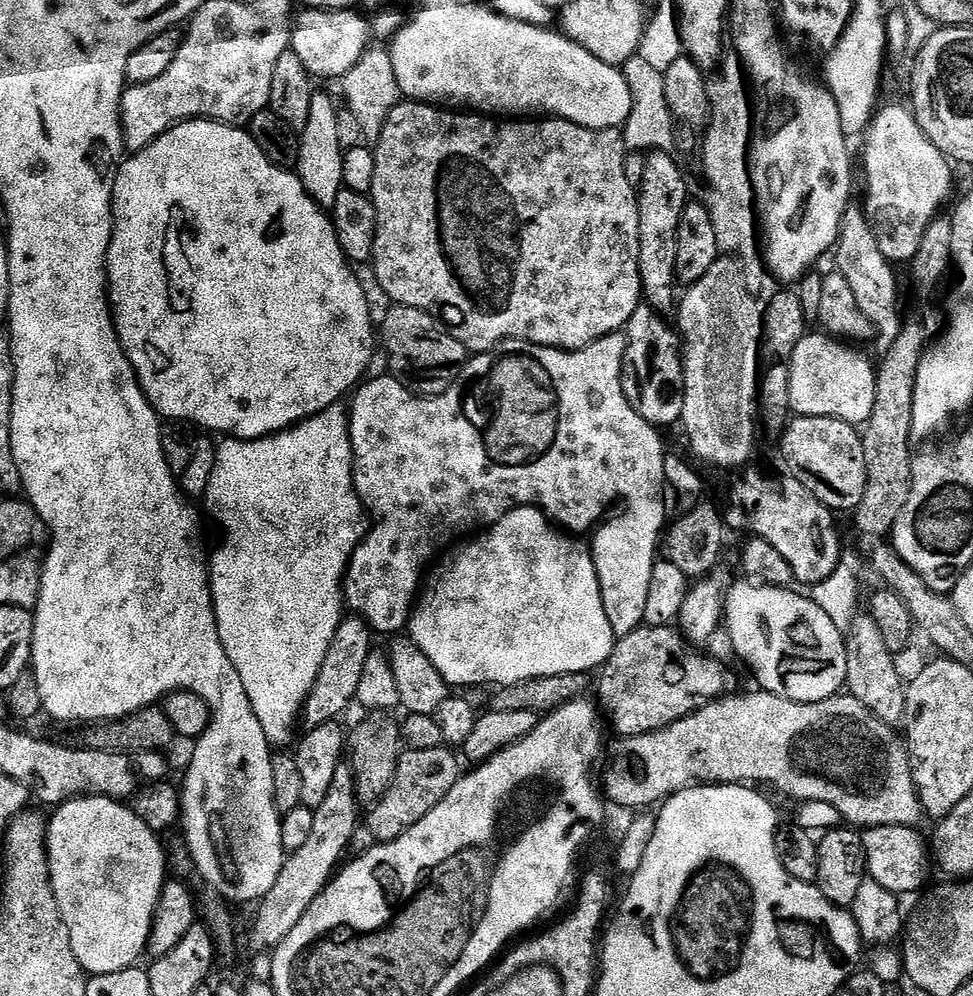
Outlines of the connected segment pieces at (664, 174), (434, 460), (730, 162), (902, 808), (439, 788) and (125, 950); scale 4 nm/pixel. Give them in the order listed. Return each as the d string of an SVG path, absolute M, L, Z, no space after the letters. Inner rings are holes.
M649 151L644 156L646 170L642 170L642 182L638 189L640 197L640 283L647 303L651 304L661 314L668 314L671 308L673 311L678 300L678 292L676 296L676 282L678 282L676 268L678 242L676 235L678 234L679 219L682 218L684 208L690 203L688 184L684 181L684 172L674 157L672 152Z
M623 331L612 332L576 352L566 352L562 348L543 348L525 340L505 340L504 343L491 348L489 352L473 355L460 370L460 375L450 386L450 390L446 390L441 396L431 398L415 395L401 380L394 379L390 374L376 376L373 380L365 379L359 385L358 391L351 397L353 400L348 413L348 433L352 443L350 453L352 484L356 487L357 494L360 495L361 502L359 503L363 505L366 512L366 507L368 507L368 512L372 515L372 529L369 530L368 536L366 532L360 543L356 545L352 559L348 562L348 575L344 577L344 603L351 611L352 608L356 611L353 613L363 620L373 633L400 634L407 629L414 605L418 600L418 593L421 591L420 575L423 574L424 567L435 558L439 548L444 548L447 544L452 543L455 545L461 538L477 530L491 528L515 508L529 506L539 508L549 520L577 537L584 538L587 532L592 532L592 540L590 539L592 561L598 574L602 602L606 610L606 618L612 627L613 637L619 638L630 634L645 623L646 598L650 598L650 582L653 580L652 575L658 563L656 551L657 554L661 551L662 537L665 535L666 525L670 520L668 504L664 501L666 448L664 448L663 438L660 437L663 435L658 431L656 425L646 422L646 418L636 413L634 406L630 406L622 390L622 370L627 345L628 338Z
M725 55L712 77L714 82L712 78L707 85L712 119L706 128L704 153L700 156L704 180L708 183L706 205L713 219L719 251L739 264L744 272L746 290L760 298L763 297L764 283L770 280L770 273L762 259L762 244L758 239L758 205L750 167L754 105L739 56Z
M755 690L749 696L725 695L723 698L713 700L704 708L699 708L696 712L691 712L685 720L674 722L670 727L663 728L657 732L647 732L641 736L626 736L617 739L616 745L611 745L606 756L604 768L604 780L602 776L602 792L609 805L617 804L620 808L636 808L632 810L648 810L653 806L680 792L683 788L693 786L707 786L709 784L742 784L745 786L761 786L769 784L772 788L777 788L780 792L785 792L788 796L793 796L796 800L813 800L813 805L834 806L838 810L841 821L855 826L857 829L865 830L874 827L898 826L916 828L919 825L922 809L920 807L920 795L916 792L916 783L912 777L912 760L908 756L908 746L905 737L893 725L880 721L870 709L849 694L837 694L829 700L822 702L794 702L781 696L775 696L772 692Z
M448 746L432 750L401 751L394 782L383 798L371 807L369 812L372 813L366 821L366 827L373 831L377 842L397 840L402 834L406 834L418 822L422 822L422 818L426 818L426 814L430 814L430 810L434 810L434 806L438 806L438 802L442 802L442 798L446 798L450 790L454 790L461 778L462 769L461 761L458 756L456 761L452 752L455 751Z
M82 796L75 800L67 800L53 812L56 813L48 820L48 869L52 879L54 898L58 902L58 910L62 914L62 922L66 922L66 930L70 934L70 946L74 950L74 958L83 961L87 971L92 976L114 974L116 970L126 970L139 961L136 959L139 958L141 950L147 949L155 907L158 906L160 895L166 883L164 848L160 845L161 837L149 830L146 822L142 822L142 818L138 818L132 813L132 809L127 803L114 800L110 796Z

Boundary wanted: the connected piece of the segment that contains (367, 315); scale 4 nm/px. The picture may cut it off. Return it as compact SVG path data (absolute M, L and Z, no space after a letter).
M200 119L186 120L163 132L153 144L146 146L141 152L129 155L117 167L114 194L112 195L112 241L108 247L108 298L112 305L112 319L116 321L116 336L124 347L126 358L132 363L140 389L143 390L144 396L152 403L152 407L161 417L169 416L172 420L193 420L194 423L201 424L209 433L225 432L223 435L228 438L257 440L263 436L272 436L275 432L285 432L293 424L300 424L303 420L308 420L310 417L318 415L319 412L324 412L330 406L341 403L345 399L343 396L347 397L365 379L364 371L372 364L372 351L376 348L376 340L378 342L378 332L375 327L372 329L372 308L368 305L368 296L364 293L359 278L352 273L353 265L344 256L329 213L321 205L314 203L295 171L279 168L278 165L272 164L270 158L266 158L266 154L262 154L262 150L254 142L252 135L243 127L236 126L233 132L228 132L232 125L223 124L221 128L216 128L219 122L219 120L209 120L208 123L203 124Z

